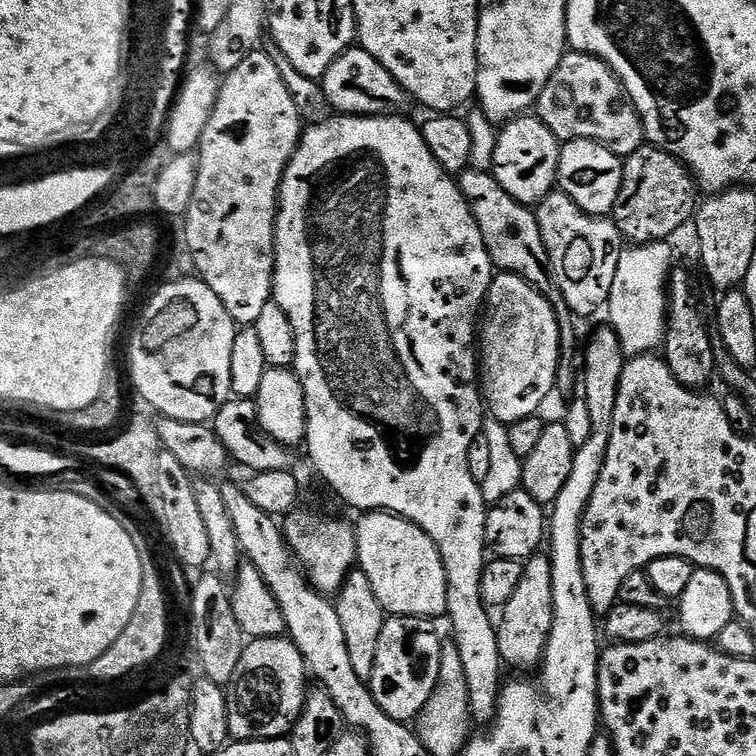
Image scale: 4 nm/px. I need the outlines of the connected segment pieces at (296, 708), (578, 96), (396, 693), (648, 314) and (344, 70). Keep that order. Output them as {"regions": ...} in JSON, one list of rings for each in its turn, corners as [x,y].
{"regions":[[[[291,638],[249,639],[232,683],[227,685],[230,737],[233,741],[279,740],[287,737],[303,712],[310,673]]],[[[569,51],[546,82],[534,105],[535,115],[554,133],[557,140],[593,140],[626,158],[645,147],[644,123],[619,78],[597,56]]],[[[388,616],[384,621],[370,687],[374,702],[378,702],[390,718],[415,721],[434,694],[440,677],[442,637],[432,629],[432,624],[431,619],[423,620],[417,616]]],[[[669,241],[633,245],[621,249],[617,273],[614,274],[614,283],[611,287],[611,296],[608,299],[606,310],[610,316],[609,325],[619,336],[620,345],[627,357],[647,355],[663,345],[667,332],[668,317],[668,279],[674,268],[674,250]]],[[[359,46],[347,48],[326,70],[322,81],[329,109],[349,116],[398,116],[407,113],[410,97],[396,79],[378,62]]]]}

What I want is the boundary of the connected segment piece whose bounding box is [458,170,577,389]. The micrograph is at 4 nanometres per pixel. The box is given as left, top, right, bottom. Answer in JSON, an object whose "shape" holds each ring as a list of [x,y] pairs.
{"shape":[[[475,170],[461,172],[458,183],[462,194],[468,199],[468,205],[474,214],[474,222],[478,222],[478,230],[482,230],[482,242],[486,242],[486,250],[492,259],[493,269],[518,274],[550,302],[560,327],[558,384],[561,389],[570,387],[572,359],[576,356],[577,321],[573,317],[570,306],[566,306],[566,298],[562,298],[562,290],[552,278],[550,254],[546,250],[546,242],[542,242],[542,230],[538,230],[535,211],[529,205],[519,204],[513,196],[506,194],[506,190],[502,190],[502,186],[491,172]]]}

